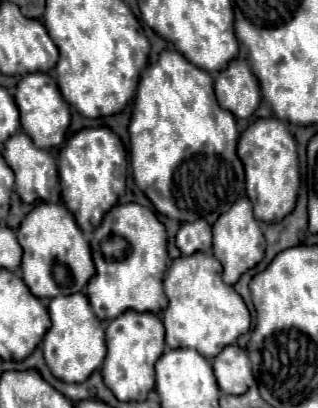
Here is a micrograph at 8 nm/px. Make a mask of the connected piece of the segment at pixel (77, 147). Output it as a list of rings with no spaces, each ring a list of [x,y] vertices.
[[[84,128],[66,142],[58,162],[60,184],[64,190],[62,198],[66,208],[80,222],[78,226],[84,234],[92,234],[100,226],[102,216],[125,193],[128,166],[126,150],[110,128]]]

